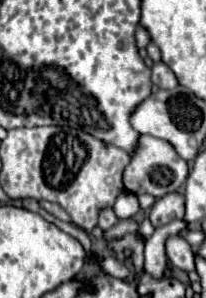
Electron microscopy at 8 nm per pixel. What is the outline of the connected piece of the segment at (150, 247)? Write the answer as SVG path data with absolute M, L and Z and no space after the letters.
M173 220L171 224L165 224L163 228L157 228L149 240L145 240L145 272L151 272L151 276L163 276L165 274L165 260L163 258L163 242L169 236L179 234L185 228L183 220Z

